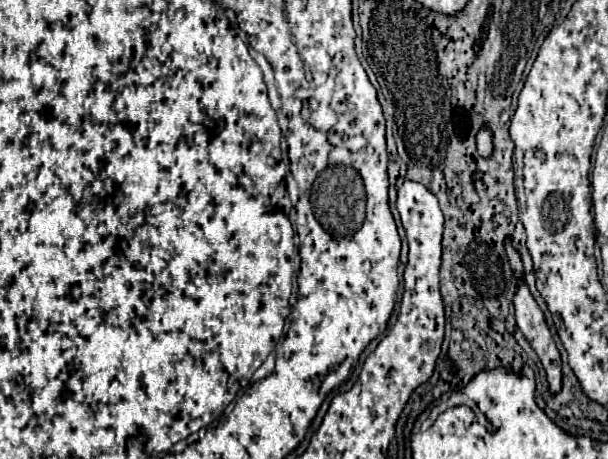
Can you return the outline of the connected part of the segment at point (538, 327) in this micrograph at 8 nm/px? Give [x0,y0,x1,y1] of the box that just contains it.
[514,284,562,394]

